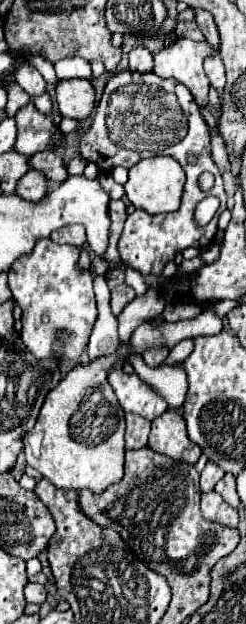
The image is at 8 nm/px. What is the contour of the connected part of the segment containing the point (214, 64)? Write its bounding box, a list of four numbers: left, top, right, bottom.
[203,51,226,92]

